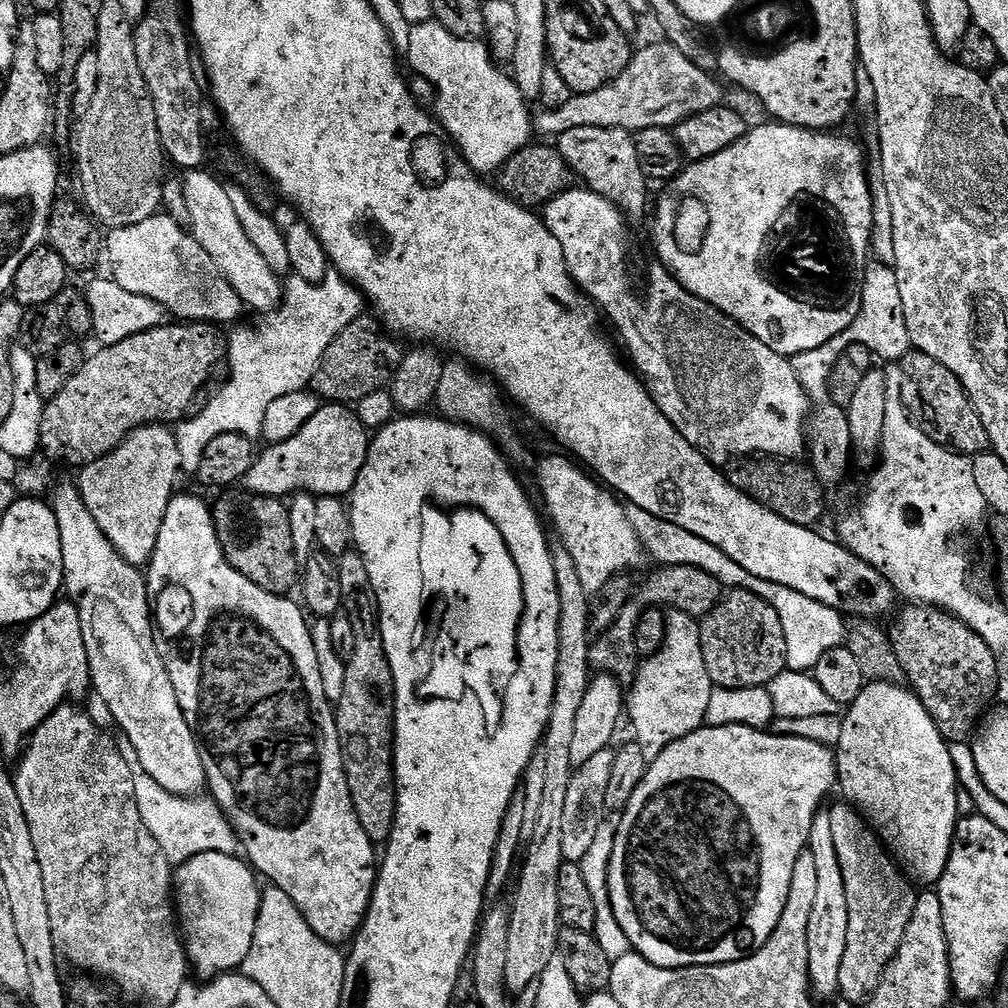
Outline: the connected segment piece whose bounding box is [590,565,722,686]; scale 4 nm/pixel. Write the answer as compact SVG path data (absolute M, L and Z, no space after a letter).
M688 565L660 566L655 570L657 572L641 588L639 585L632 600L626 602L626 607L623 608L622 614L618 614L614 626L610 626L610 630L599 633L592 640L590 662L593 673L612 676L621 686L631 685L642 664L636 645L636 627L640 621L640 615L646 609L657 606L665 610L677 608L677 613L703 618L712 612L716 603L722 599L721 584L705 570L695 569L694 566Z

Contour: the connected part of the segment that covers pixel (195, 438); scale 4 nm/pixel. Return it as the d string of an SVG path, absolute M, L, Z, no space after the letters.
M335 270L329 271L321 284L289 279L279 307L257 315L253 324L241 323L241 328L230 336L226 364L232 367L232 377L201 410L200 416L185 419L175 429L181 461L199 462L206 446L222 434L238 434L253 442L259 441L269 406L285 394L303 392L311 385L327 348L365 308L364 293Z

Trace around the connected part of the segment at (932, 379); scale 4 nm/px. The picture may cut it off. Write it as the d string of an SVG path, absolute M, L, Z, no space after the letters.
M908 350L901 358L898 399L904 404L908 415L928 433L928 437L949 452L959 452L961 456L971 458L989 451L986 426L982 426L982 418L962 382L958 382L958 378L954 378L942 362L930 358L930 354Z

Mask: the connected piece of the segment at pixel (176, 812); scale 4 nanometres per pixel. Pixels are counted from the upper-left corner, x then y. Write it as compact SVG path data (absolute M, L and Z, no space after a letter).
M121 739L119 745L122 758L126 758L126 766L130 766L134 774L134 794L138 798L138 810L142 814L142 822L146 822L146 830L154 834L154 842L162 846L166 858L172 865L185 864L190 857L207 852L241 855L240 839L236 837L232 823L228 821L228 817L224 815L215 800L175 796L162 790L162 786L158 786L158 782L154 782L154 778L150 778L150 774L142 770L142 762L138 762L138 754L130 741Z

